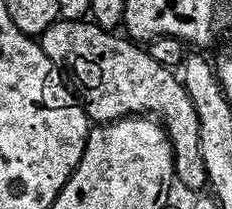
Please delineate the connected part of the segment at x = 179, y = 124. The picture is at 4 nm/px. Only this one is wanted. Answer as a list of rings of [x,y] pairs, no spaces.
[[[58,18],[41,33],[39,43],[85,108],[90,121],[121,120],[134,114],[152,114],[159,118],[173,147],[176,183],[185,188],[204,189],[207,181],[199,152],[199,118],[191,98],[187,98],[187,90],[174,69],[155,62],[155,58],[151,58],[149,51],[140,43],[117,34],[99,27],[89,18]]]

